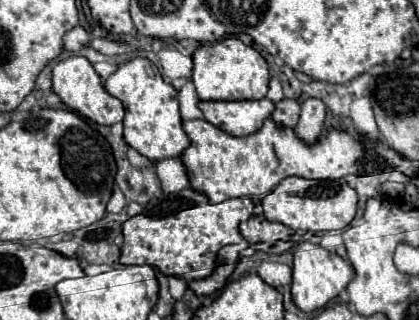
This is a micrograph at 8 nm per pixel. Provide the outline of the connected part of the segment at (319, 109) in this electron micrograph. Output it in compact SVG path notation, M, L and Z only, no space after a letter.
M308 98L302 102L302 114L294 130L306 144L314 144L322 134L324 118L326 118L326 104L318 98Z

